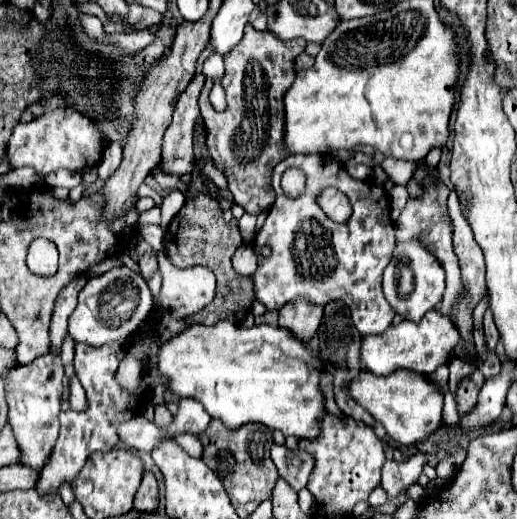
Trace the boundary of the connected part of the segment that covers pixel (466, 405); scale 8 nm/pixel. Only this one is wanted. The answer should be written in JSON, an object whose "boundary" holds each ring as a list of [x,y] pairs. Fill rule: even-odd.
{"boundary":[[[474,371],[472,375],[464,377],[458,385],[458,391],[456,391],[456,405],[458,405],[458,415],[466,415],[470,413],[474,407],[476,407],[476,401],[478,401],[478,393],[484,385],[484,377],[480,371]]]}

